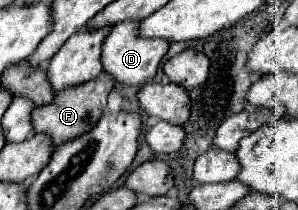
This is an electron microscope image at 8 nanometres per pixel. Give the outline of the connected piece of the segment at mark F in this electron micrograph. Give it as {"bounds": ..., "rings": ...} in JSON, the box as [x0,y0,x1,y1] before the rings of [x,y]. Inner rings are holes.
{"bounds":[31,72,113,148],"rings":[[[105,72],[97,78],[97,80],[89,80],[87,84],[81,84],[77,88],[71,88],[69,92],[59,92],[51,104],[47,104],[45,108],[35,108],[31,112],[31,124],[33,124],[33,132],[41,132],[45,136],[51,138],[53,148],[75,140],[79,136],[83,136],[85,132],[89,132],[99,118],[103,116],[103,110],[107,108],[107,96],[109,90],[113,90],[113,80],[109,80],[109,76],[105,76]]]}

